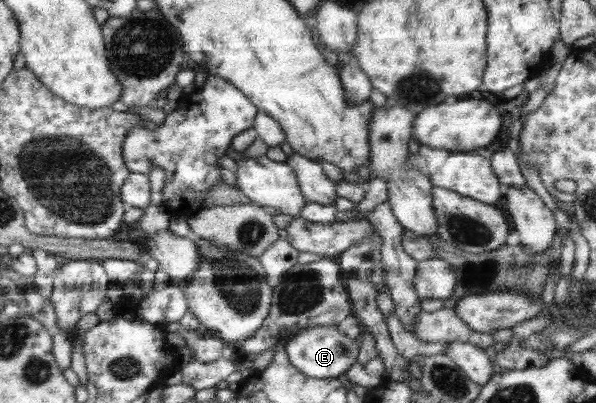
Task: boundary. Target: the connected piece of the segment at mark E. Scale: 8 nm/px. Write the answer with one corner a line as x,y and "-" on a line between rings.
316,326
300,331
289,339
286,342
284,353
293,367
297,367
301,373
309,377
339,378
357,360
361,345
361,335
356,339
349,339
335,326

